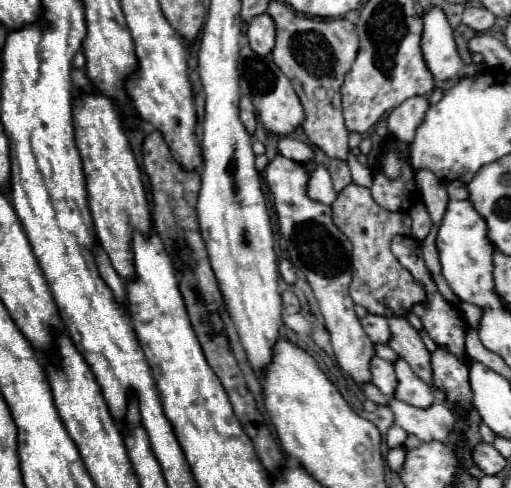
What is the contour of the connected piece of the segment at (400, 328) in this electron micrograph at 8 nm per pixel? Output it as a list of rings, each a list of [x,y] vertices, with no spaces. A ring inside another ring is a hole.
[[[388,317],[390,323],[390,347],[412,367],[412,371],[432,389],[434,399],[440,403],[446,403],[446,393],[438,389],[432,381],[432,365],[430,365],[430,353],[422,343],[420,333],[402,317]]]

